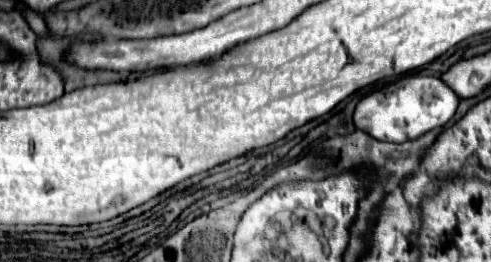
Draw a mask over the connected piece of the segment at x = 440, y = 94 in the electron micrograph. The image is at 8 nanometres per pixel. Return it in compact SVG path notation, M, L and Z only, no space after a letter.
M406 76L388 84L384 90L364 96L354 110L354 126L382 142L406 142L432 128L442 128L456 112L458 96L434 76Z

